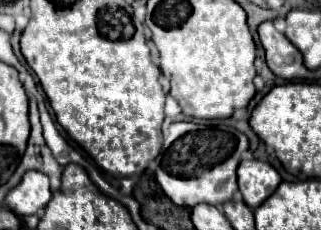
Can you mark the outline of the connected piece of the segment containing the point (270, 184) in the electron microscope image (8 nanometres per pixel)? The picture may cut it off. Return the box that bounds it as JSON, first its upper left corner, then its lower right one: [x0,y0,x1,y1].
[237,160,281,208]

